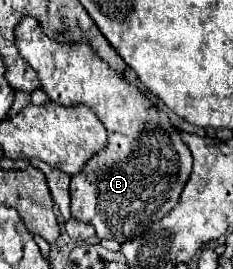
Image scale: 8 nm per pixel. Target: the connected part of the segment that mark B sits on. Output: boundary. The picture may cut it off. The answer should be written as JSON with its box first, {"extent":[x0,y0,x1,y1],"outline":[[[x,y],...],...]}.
{"extent":[16,18,192,244],"outline":[[[24,18],[22,24],[18,24],[16,44],[26,62],[36,70],[42,90],[52,102],[62,106],[88,106],[108,132],[106,150],[88,160],[78,176],[72,176],[72,218],[92,224],[100,240],[124,244],[142,236],[174,208],[178,202],[178,188],[186,184],[192,172],[192,156],[180,140],[178,130],[136,86],[116,72],[110,72],[106,62],[86,44],[62,46],[52,42],[34,18]]]}

